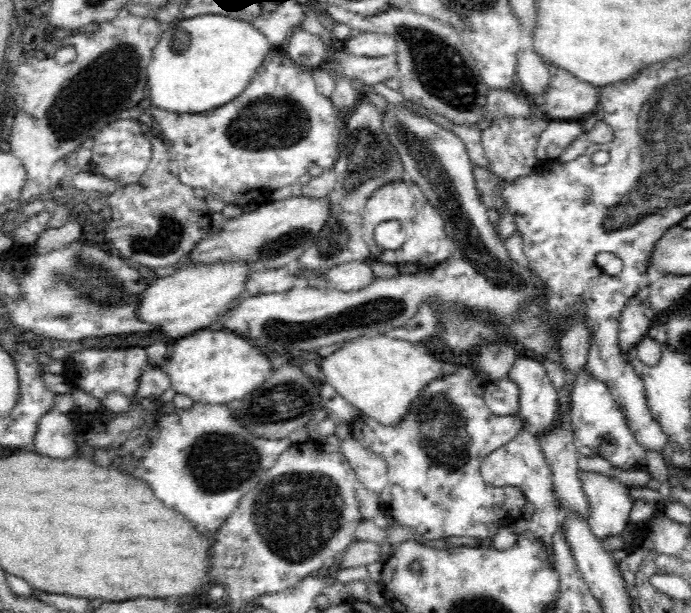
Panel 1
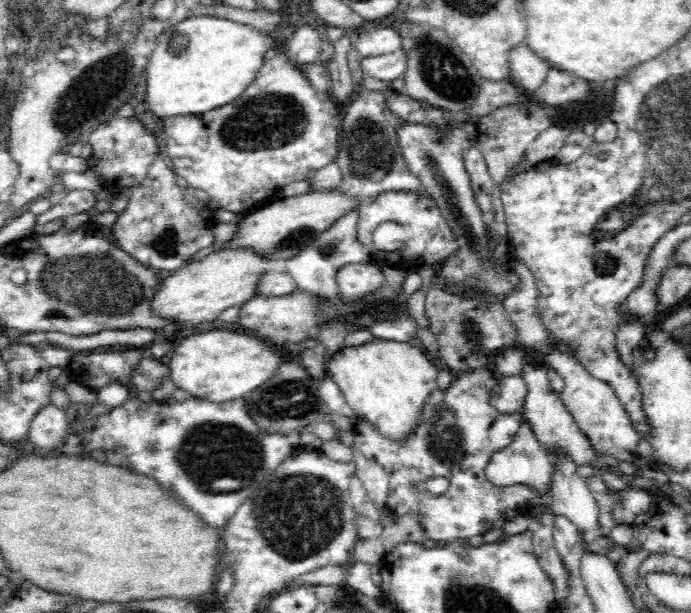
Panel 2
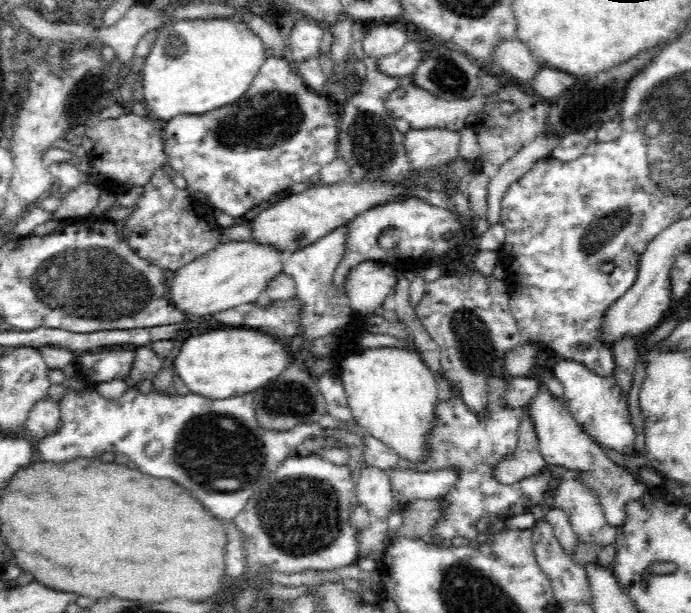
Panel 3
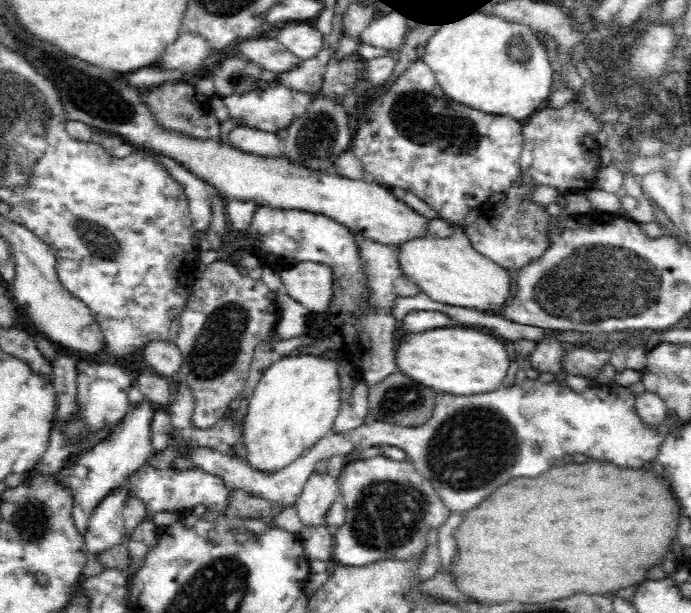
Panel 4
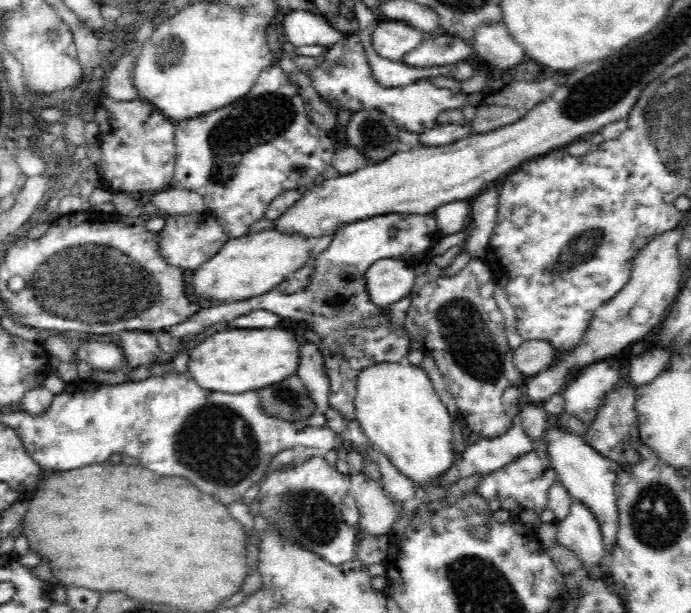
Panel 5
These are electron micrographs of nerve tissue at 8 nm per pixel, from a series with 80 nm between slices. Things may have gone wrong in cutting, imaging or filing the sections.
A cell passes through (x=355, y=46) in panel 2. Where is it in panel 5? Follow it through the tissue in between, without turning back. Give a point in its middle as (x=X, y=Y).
(x=393, y=41)

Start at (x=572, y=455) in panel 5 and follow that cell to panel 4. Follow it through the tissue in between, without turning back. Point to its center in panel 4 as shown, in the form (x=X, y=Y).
(x=127, y=446)

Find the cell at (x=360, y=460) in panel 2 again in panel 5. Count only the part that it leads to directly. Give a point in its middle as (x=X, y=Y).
(x=378, y=512)

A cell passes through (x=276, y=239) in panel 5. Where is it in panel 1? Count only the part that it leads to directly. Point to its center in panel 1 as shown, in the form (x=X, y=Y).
(x=189, y=300)

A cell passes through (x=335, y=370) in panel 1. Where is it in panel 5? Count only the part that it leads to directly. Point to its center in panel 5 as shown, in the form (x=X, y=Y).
(x=396, y=407)

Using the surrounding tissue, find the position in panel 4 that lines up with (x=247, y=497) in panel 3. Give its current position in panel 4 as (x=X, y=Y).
(x=443, y=497)

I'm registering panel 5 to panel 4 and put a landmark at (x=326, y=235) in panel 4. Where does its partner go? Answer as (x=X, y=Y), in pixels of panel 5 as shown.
(x=364, y=235)

